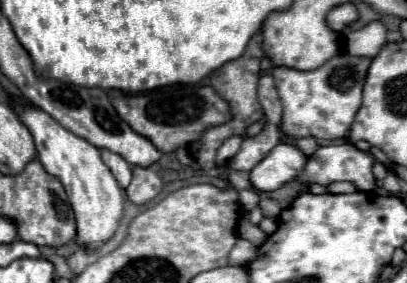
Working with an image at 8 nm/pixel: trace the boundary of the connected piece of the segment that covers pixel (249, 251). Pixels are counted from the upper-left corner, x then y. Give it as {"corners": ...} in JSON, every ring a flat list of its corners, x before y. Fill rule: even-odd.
{"corners":[[239,239,235,243,235,247,231,249,231,253,229,253,229,265,241,265,241,267,245,267,255,257,257,257,257,247,251,241,247,241,247,239]]}

